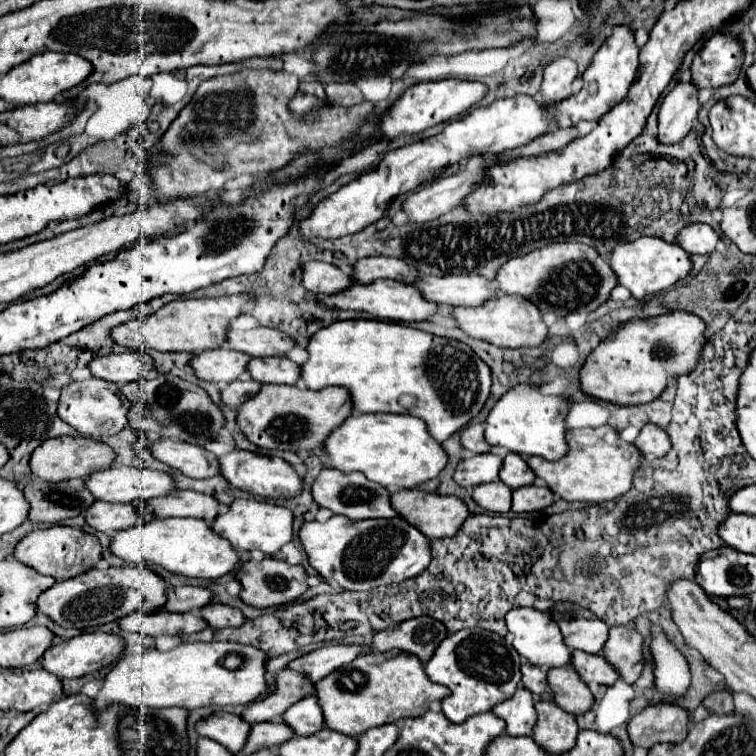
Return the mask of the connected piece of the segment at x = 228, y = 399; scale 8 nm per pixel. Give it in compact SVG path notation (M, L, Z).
M232 381L226 389L222 389L222 401L228 405L228 407L240 407L248 397L254 397L258 391L260 391L262 383L260 381Z

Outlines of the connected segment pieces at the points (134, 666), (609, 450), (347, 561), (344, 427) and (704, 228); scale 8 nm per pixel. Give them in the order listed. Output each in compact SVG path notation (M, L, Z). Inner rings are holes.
M194 641L182 643L172 651L150 649L142 655L122 657L114 669L106 675L102 691L96 695L96 707L106 707L110 703L124 703L134 707L226 707L226 705L248 705L258 695L268 691L266 683L266 663L268 655L252 645L240 645L230 641ZM236 653L242 657L238 669L228 669L226 657Z
M610 425L596 429L572 429L568 435L570 453L560 461L544 461L544 457L528 457L526 463L554 493L566 501L604 503L620 497L632 487L632 477L640 467L640 451L632 443L624 443L620 433Z
M334 515L328 521L310 521L304 523L300 529L300 539L304 545L304 551L310 559L310 565L328 581L336 581L340 587L348 591L370 591L380 585L392 585L400 583L404 579L420 575L432 561L432 547L430 539L424 537L414 525L404 521L402 517L394 519L362 519L362 521L350 521L344 515Z
M374 413L350 415L334 433L326 439L324 451L330 455L330 465L340 471L362 471L370 481L388 487L392 493L422 485L444 469L448 455L444 447L428 433L424 421L412 415Z
M694 223L694 225L688 225L680 231L678 235L678 245L684 247L690 255L708 255L712 251L716 251L716 245L718 245L720 237L718 233L706 225L706 223Z

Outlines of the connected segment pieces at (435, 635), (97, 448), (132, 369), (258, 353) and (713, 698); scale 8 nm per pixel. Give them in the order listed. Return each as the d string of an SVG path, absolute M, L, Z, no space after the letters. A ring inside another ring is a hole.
M416 617L376 633L372 639L372 649L376 651L400 649L416 655L422 663L426 663L446 635L448 631L442 625L442 621L432 617Z
M58 437L44 441L30 459L32 473L44 481L66 481L74 477L90 477L96 471L108 469L114 465L116 453L110 445L102 441L94 441L90 437Z
M126 351L126 353L110 353L106 357L94 359L90 365L92 375L118 383L118 385L128 385L144 371L154 371L154 361L152 357L140 353L140 351Z
M256 327L250 331L228 331L228 343L232 349L248 353L252 357L270 357L286 355L296 341L282 333L280 329Z
M714 691L704 699L704 707L708 711L716 711L716 713L732 713L734 711L732 693L730 691Z

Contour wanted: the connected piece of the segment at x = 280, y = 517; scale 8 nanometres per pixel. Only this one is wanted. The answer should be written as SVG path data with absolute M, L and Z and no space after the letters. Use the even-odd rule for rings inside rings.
M236 499L226 513L220 513L216 517L216 521L212 523L212 529L224 539L228 539L232 547L238 551L260 549L266 555L274 555L294 539L292 521L294 521L294 515L286 507L270 505L266 501L256 501L256 499Z

